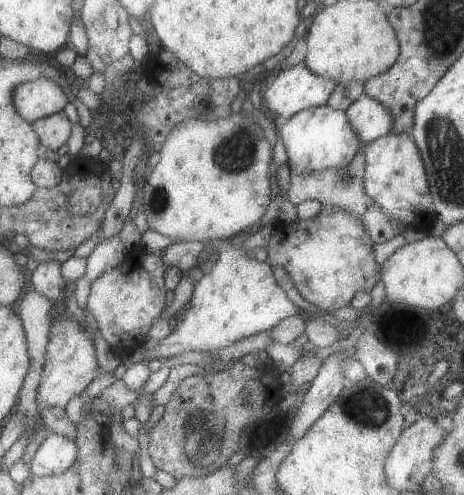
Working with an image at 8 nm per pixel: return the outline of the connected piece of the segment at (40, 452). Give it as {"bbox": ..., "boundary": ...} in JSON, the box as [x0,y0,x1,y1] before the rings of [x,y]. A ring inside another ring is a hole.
{"bbox":[30,432,79,477],"boundary":[[[50,432],[39,446],[30,469],[39,477],[63,475],[74,466],[79,454],[77,441],[63,432]]]}

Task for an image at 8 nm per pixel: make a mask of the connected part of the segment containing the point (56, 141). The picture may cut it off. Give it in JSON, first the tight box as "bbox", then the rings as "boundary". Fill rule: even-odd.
{"bbox":[33,111,73,150],"boundary":[[[64,111],[41,118],[33,122],[33,125],[38,134],[41,135],[44,149],[60,150],[73,135],[72,120],[70,120],[70,116]]]}

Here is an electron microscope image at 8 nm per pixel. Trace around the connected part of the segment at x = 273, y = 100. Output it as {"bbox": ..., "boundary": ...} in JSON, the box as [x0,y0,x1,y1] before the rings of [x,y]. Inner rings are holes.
{"bbox":[262,63,336,121],"boundary":[[[298,63],[272,75],[262,91],[262,102],[276,119],[285,121],[301,110],[326,105],[336,82],[314,74],[304,63]]]}

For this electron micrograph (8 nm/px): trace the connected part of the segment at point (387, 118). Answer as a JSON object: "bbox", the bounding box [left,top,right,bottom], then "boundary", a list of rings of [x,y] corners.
{"bbox":[345,92,393,143],"boundary":[[[365,92],[345,110],[345,113],[363,143],[378,140],[393,130],[393,118],[389,110]]]}

